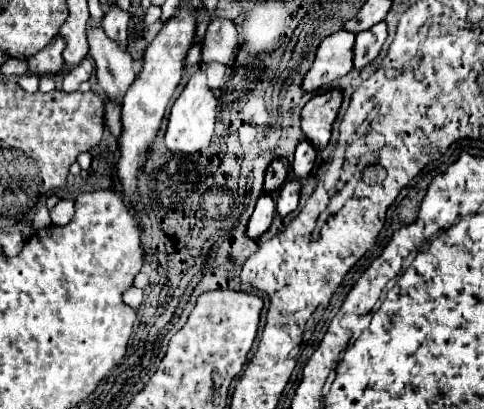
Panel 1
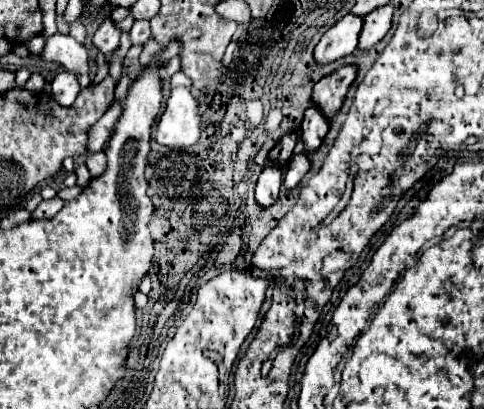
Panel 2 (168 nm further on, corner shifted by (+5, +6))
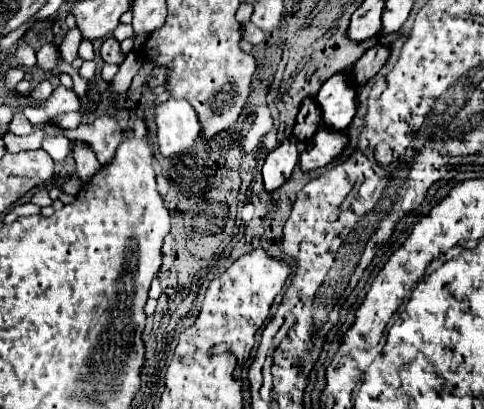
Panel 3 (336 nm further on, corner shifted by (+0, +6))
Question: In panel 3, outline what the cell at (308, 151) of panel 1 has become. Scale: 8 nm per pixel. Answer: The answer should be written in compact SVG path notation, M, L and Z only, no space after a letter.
M348 71L330 77L316 95L326 129L344 131L356 113L356 87L348 81Z

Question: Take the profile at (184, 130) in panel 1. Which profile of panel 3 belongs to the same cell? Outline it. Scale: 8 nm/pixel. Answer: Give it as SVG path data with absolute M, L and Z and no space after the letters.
M168 99L156 107L158 145L164 157L180 153L194 145L200 123L194 107L186 99Z

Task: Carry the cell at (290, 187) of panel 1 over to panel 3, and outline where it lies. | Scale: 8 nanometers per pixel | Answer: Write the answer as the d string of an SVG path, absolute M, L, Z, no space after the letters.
M320 129L302 149L300 153L300 169L314 171L318 167L328 165L342 149L346 147L346 133L330 133L328 129Z

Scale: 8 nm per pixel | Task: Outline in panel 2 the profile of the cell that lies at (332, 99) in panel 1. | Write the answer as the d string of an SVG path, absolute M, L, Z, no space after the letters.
M345 65L329 73L313 87L313 103L321 107L321 111L327 117L333 117L341 109L355 77L357 77L357 65Z

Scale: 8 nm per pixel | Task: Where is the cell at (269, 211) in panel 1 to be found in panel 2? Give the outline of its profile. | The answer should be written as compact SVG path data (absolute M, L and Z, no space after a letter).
M267 163L257 179L257 189L255 189L255 199L261 207L269 207L277 201L277 195L283 185L283 167Z

